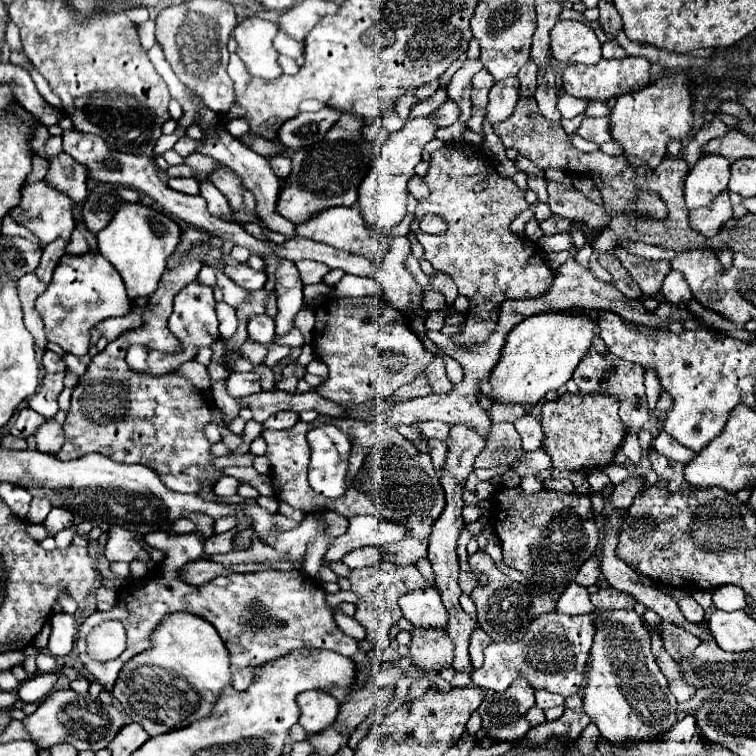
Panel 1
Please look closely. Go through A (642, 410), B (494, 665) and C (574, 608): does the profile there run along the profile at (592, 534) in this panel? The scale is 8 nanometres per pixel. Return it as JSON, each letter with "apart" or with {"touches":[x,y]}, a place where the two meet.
{"A":"apart","B":{"touches":[542,615]},"C":{"touches":[560,595]}}

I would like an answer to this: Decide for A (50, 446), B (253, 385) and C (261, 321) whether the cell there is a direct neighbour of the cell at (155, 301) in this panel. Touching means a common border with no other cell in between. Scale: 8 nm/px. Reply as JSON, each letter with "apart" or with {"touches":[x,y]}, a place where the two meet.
{"A":{"touches":[63,440]},"B":"apart","C":"apart"}

